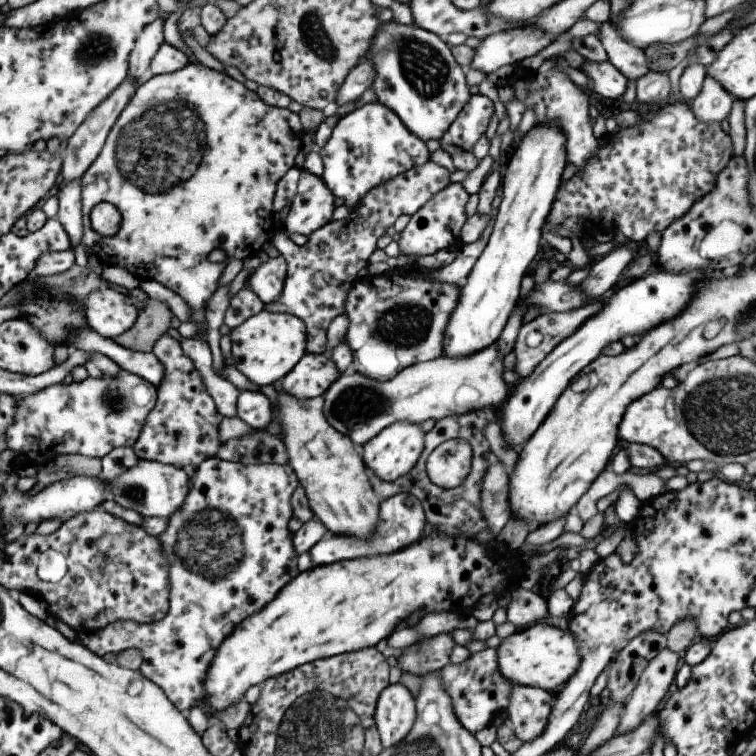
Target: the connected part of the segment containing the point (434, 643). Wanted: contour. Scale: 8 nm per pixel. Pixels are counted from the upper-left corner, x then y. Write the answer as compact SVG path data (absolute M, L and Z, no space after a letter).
M439 633L404 648L397 666L408 674L418 676L440 671L450 663L450 652L456 645L452 634Z

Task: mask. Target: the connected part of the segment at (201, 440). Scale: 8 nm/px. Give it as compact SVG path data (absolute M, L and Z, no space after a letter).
M175 334L159 337L152 352L164 364L164 378L157 389L156 404L132 448L138 459L175 466L190 474L192 468L196 470L202 462L217 456L222 446L219 426L224 417L206 392L200 372L183 354Z

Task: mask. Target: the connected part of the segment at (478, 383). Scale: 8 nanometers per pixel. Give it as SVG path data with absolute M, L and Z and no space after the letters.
M497 344L488 346L485 350L472 354L470 357L450 359L439 357L430 361L423 361L404 368L394 378L386 381L374 380L360 374L340 375L334 384L325 392L325 416L329 423L340 433L346 435L360 449L369 440L372 440L382 430L394 422L410 422L422 424L433 419L435 422L448 416L462 416L468 412L478 412L484 408L498 410L511 393L511 386L503 378L506 368L503 367L503 358L500 357Z

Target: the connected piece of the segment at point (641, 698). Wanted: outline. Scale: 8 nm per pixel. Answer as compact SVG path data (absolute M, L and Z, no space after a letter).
M666 647L648 663L640 675L638 686L623 708L624 716L619 720L616 736L638 728L645 718L656 713L674 682L678 662L680 655Z

